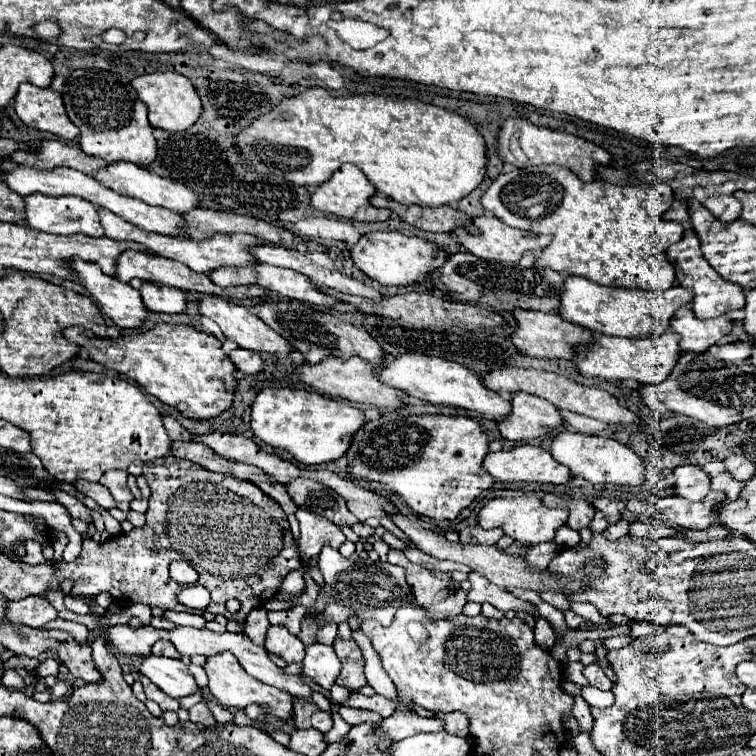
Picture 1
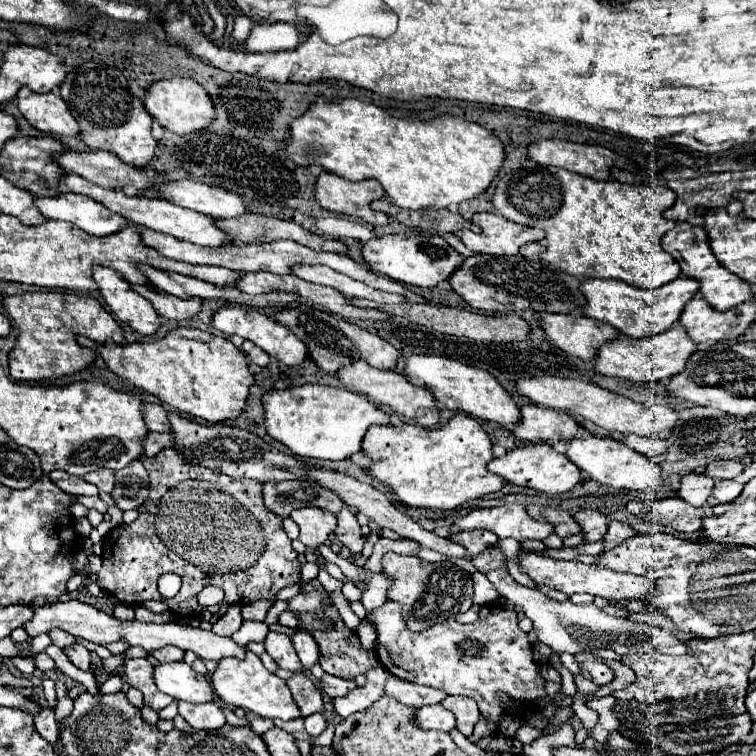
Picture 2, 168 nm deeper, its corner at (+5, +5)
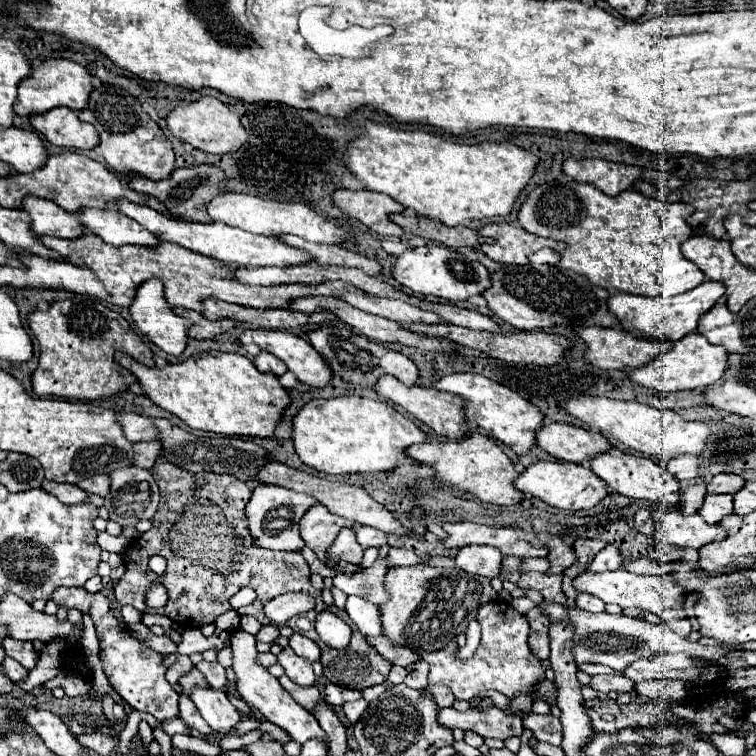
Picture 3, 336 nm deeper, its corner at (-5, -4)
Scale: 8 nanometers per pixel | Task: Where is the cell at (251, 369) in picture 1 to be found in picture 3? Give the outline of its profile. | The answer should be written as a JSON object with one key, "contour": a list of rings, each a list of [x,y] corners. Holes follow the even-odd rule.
{"contour":[[[262,351],[256,359],[254,359],[254,365],[256,365],[256,369],[258,371],[262,371],[262,373],[274,373],[274,375],[284,375],[288,369],[286,369],[286,365],[278,359],[278,357],[274,357],[272,353],[266,353],[266,351]]]}

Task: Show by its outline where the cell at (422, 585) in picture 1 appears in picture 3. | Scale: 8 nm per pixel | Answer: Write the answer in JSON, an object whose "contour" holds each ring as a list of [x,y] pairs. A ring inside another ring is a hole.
{"contour":[[[410,565],[392,567],[386,573],[386,591],[390,601],[380,605],[382,635],[396,647],[408,647],[414,653],[428,653],[444,649],[458,633],[466,631],[468,623],[476,619],[480,605],[496,601],[498,595],[486,577],[462,573],[456,567]]]}

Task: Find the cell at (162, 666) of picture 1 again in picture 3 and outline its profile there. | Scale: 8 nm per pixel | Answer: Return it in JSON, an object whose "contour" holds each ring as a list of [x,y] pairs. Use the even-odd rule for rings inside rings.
{"contour":[[[196,687],[190,693],[190,699],[196,703],[200,715],[214,729],[214,733],[230,733],[242,721],[240,711],[228,701],[224,691],[200,689]]]}

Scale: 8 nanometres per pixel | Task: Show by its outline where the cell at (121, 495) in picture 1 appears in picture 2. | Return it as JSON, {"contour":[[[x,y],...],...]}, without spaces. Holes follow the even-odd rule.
{"contour":[[[96,470],[96,472],[88,472],[84,476],[84,480],[96,484],[98,490],[102,490],[102,492],[112,492],[116,478],[114,478],[114,472],[112,470]]]}

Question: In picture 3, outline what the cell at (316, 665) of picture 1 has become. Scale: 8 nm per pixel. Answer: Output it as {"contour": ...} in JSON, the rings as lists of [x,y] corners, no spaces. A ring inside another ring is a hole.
{"contour":[[[294,633],[294,635],[290,637],[290,643],[288,643],[288,645],[294,649],[294,653],[296,653],[298,657],[304,657],[304,659],[308,659],[308,661],[318,661],[318,659],[320,659],[320,649],[318,649],[318,645],[316,645],[312,639],[304,637],[302,633]]]}

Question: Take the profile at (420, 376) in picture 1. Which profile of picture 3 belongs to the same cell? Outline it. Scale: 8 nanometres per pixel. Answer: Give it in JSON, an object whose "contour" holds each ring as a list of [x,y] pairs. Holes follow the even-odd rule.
{"contour":[[[454,373],[446,375],[440,381],[434,383],[436,389],[448,391],[454,395],[460,395],[466,399],[466,417],[468,421],[476,423],[486,433],[492,433],[496,441],[502,441],[508,445],[516,455],[528,455],[536,443],[536,431],[544,425],[544,415],[538,407],[534,407],[530,401],[522,399],[516,391],[474,373]]]}

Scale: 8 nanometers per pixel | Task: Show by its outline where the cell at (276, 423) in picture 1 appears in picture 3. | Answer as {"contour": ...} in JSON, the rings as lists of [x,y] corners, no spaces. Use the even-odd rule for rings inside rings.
{"contour":[[[336,397],[314,399],[306,403],[294,417],[294,447],[302,463],[328,473],[378,473],[392,471],[400,465],[420,465],[406,455],[406,449],[424,443],[426,433],[392,405],[370,397]]]}

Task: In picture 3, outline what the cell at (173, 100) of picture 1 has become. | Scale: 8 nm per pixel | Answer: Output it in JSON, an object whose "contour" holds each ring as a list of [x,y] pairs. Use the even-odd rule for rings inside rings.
{"contour":[[[202,97],[194,103],[186,103],[176,107],[170,115],[168,115],[168,129],[174,137],[178,137],[182,143],[190,143],[192,147],[206,151],[206,153],[234,153],[240,151],[246,141],[248,141],[248,131],[242,127],[240,117],[234,115],[228,105],[220,103],[214,97]]]}

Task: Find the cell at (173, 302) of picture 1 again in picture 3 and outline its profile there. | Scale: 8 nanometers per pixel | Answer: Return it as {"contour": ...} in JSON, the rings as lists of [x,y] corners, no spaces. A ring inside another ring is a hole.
{"contour":[[[174,309],[174,313],[192,321],[192,327],[190,327],[190,337],[192,337],[192,339],[214,339],[216,335],[228,333],[230,329],[238,327],[236,321],[232,321],[232,319],[210,321],[210,319],[206,319],[204,315],[198,315],[198,313],[188,311],[188,309]]]}

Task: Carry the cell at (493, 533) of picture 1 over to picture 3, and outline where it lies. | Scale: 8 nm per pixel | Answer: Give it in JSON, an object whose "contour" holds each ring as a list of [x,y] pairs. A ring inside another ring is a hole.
{"contour":[[[470,545],[462,547],[456,555],[456,567],[470,573],[494,579],[500,575],[500,563],[502,555],[498,549],[492,549],[490,545]]]}

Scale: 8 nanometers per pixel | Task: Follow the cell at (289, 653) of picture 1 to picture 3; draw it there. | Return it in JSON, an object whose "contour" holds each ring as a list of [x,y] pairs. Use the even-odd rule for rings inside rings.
{"contour":[[[284,647],[284,651],[278,655],[278,663],[284,667],[286,675],[288,675],[294,683],[298,683],[298,685],[302,685],[302,687],[314,685],[316,675],[314,675],[314,671],[312,671],[312,663],[306,661],[306,659],[302,659],[302,657],[298,657],[290,647]]]}

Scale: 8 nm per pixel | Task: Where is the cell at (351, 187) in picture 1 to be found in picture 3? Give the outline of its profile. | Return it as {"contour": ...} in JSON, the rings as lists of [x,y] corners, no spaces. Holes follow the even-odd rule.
{"contour":[[[336,191],[334,205],[344,209],[350,217],[358,219],[378,235],[402,235],[402,227],[390,221],[392,213],[402,213],[404,207],[390,197],[374,191]]]}

